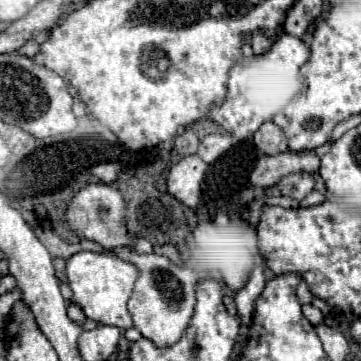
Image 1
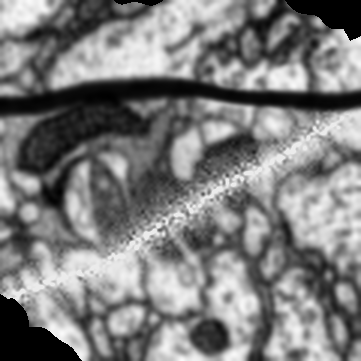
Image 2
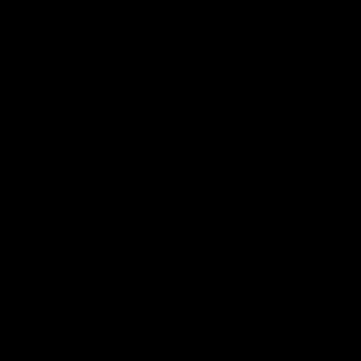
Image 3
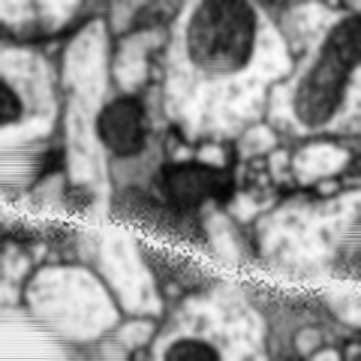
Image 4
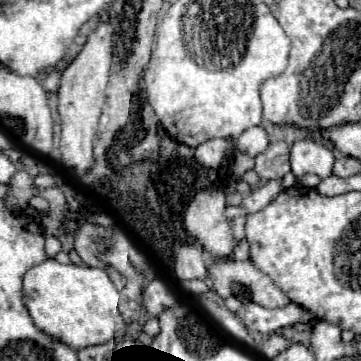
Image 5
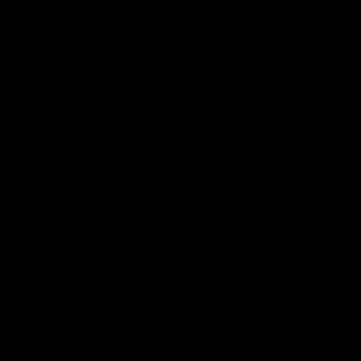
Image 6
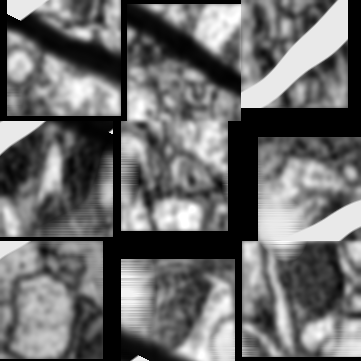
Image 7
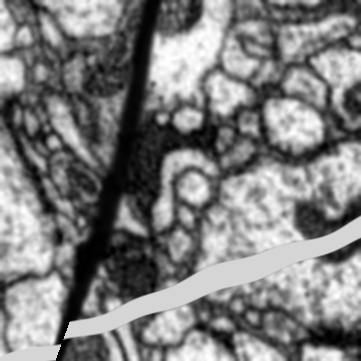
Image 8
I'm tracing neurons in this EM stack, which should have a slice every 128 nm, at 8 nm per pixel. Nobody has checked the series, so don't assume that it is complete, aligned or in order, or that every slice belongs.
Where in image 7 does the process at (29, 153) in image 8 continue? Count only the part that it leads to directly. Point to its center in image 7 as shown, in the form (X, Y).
(287, 30)

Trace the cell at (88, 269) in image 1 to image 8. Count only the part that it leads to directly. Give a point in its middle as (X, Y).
(34, 303)

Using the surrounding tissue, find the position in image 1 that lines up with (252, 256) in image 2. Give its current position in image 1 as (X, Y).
(233, 281)

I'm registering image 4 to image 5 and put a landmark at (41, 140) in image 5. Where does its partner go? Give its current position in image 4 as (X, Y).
(47, 111)

